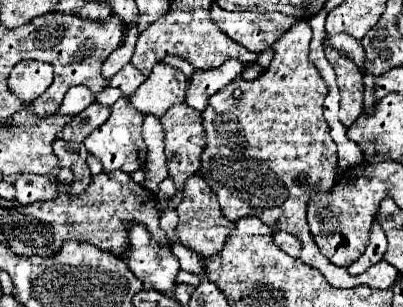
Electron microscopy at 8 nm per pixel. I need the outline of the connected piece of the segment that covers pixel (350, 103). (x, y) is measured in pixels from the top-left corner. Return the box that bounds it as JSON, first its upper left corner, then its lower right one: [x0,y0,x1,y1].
[324,48,362,128]

